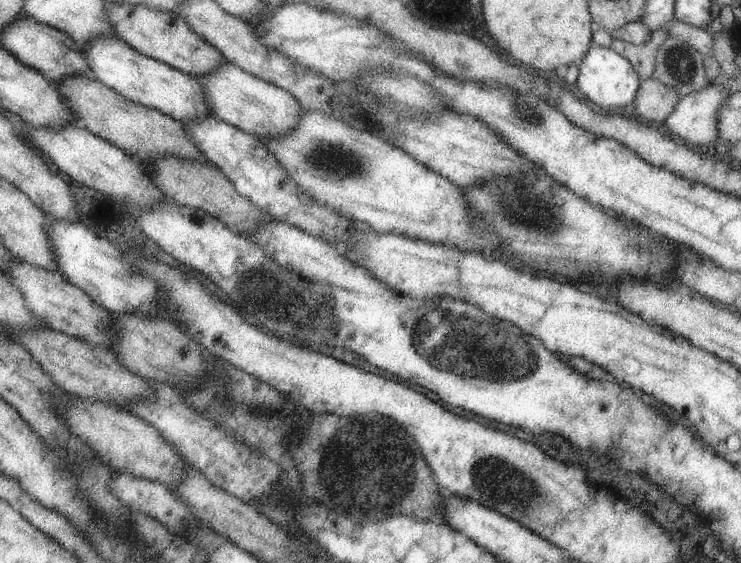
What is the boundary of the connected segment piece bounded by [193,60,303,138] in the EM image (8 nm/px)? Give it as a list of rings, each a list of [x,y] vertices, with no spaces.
[[[223,60],[219,66],[209,70],[207,74],[193,76],[193,78],[201,86],[201,92],[203,92],[203,98],[211,116],[217,116],[219,120],[231,124],[233,128],[239,128],[257,138],[265,138],[269,134],[285,134],[301,118],[303,110],[295,96],[291,96],[287,90],[275,84],[269,84],[241,70],[233,62]]]

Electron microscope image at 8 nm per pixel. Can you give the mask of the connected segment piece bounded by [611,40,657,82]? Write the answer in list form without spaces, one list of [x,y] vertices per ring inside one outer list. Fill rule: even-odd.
[[[611,40],[611,50],[621,54],[623,58],[627,58],[627,62],[633,66],[633,70],[641,82],[645,82],[653,76],[655,56],[657,56],[657,48],[653,44],[645,42],[643,46],[633,46],[623,40]]]

